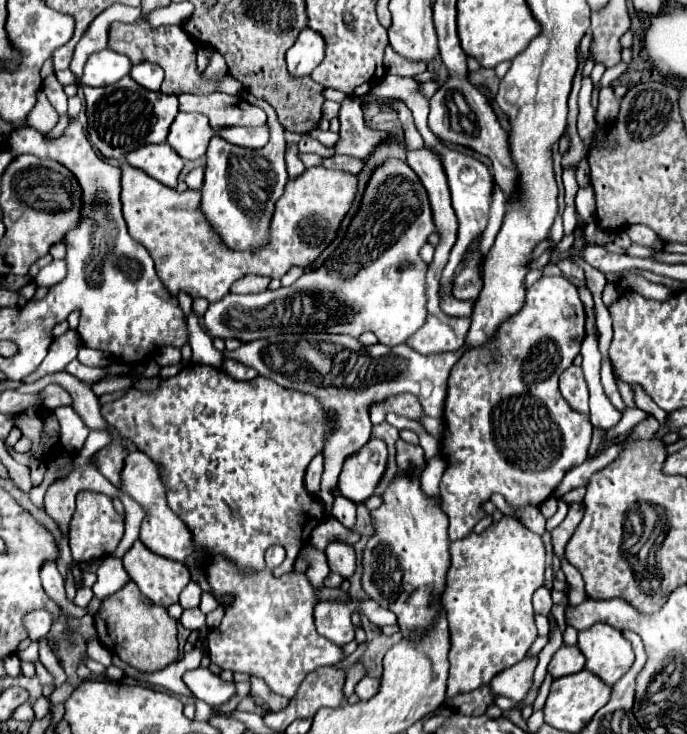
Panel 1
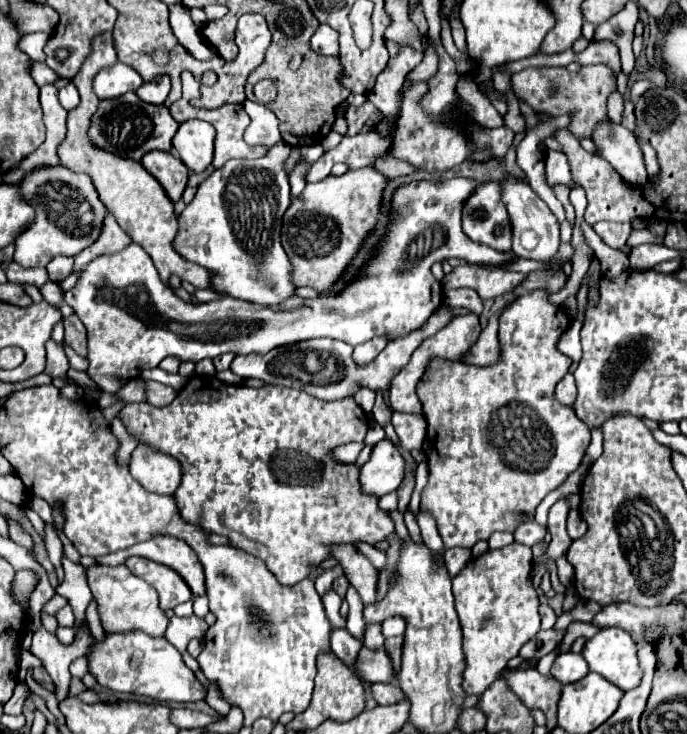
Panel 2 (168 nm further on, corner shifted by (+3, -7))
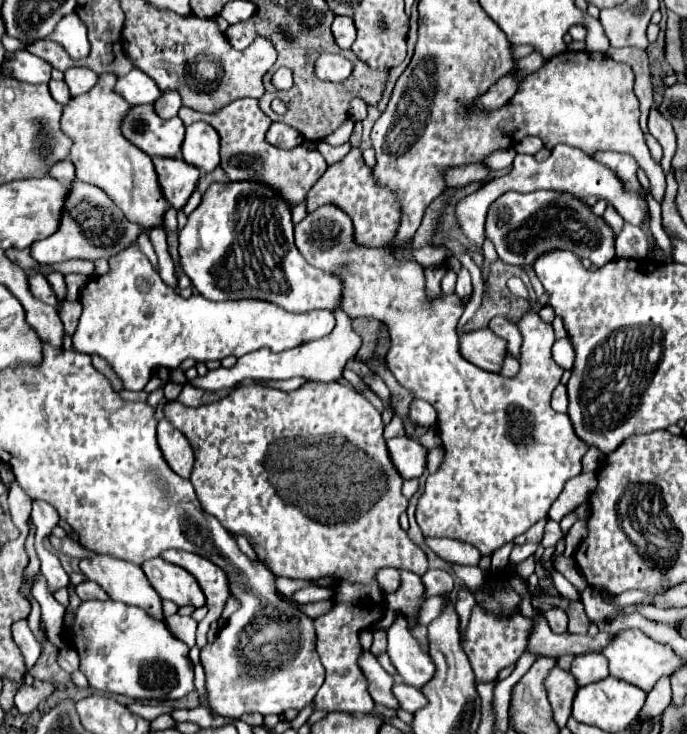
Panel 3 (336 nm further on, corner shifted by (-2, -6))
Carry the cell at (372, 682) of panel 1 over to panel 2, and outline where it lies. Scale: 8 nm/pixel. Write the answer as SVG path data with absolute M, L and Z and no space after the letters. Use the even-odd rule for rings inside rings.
M370 684L370 696L378 704L394 704L404 698L404 692L392 684Z

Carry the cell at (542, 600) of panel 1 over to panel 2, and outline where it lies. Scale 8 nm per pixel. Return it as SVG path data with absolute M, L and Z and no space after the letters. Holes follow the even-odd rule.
M548 604L540 606L540 618L542 618L542 628L552 628L556 622L556 614Z

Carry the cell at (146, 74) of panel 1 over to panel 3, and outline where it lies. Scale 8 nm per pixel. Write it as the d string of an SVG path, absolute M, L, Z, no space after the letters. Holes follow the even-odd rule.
M165 91L163 97L159 99L159 103L155 103L155 113L161 117L161 119L171 119L179 113L181 109L181 95L177 95L175 91Z

